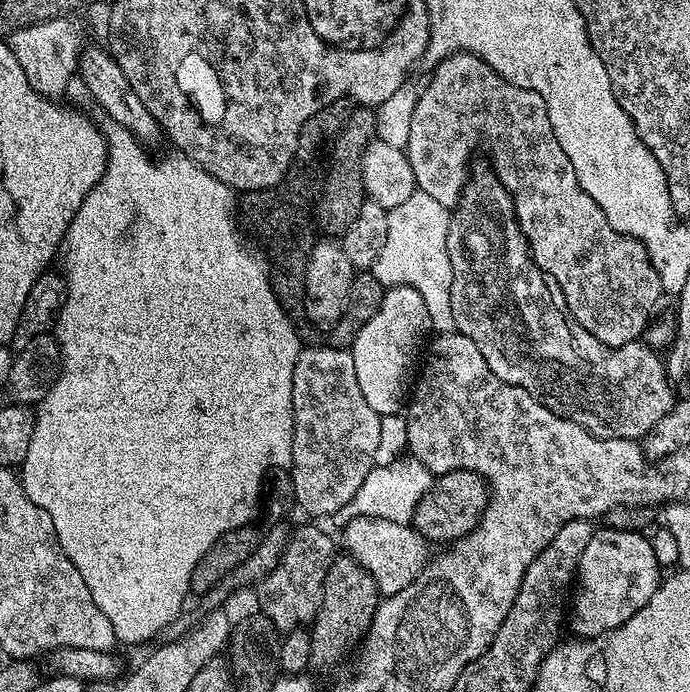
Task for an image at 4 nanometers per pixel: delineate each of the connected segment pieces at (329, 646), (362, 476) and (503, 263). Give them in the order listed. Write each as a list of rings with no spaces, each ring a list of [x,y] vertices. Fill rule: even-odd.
[[[340,554],[333,559],[326,574],[322,606],[310,625],[312,633],[310,668],[313,673],[328,672],[331,668],[338,667],[343,662],[344,655],[356,642],[358,644],[367,637],[381,599],[380,586],[371,572],[367,572],[351,555]]]
[[[308,348],[301,351],[294,366],[294,438],[292,439],[292,495],[295,507],[312,516],[335,517],[358,494],[358,486],[366,482],[366,474],[376,467],[375,455],[381,433],[380,415],[366,402],[358,387],[354,358],[348,348]]]
[[[485,170],[485,172],[473,171],[469,175],[464,189],[460,192],[460,201],[456,203],[455,208],[451,209],[448,217],[446,250],[450,254],[450,270],[452,271],[450,310],[454,310],[456,331],[466,338],[470,338],[470,342],[474,342],[474,346],[478,346],[478,350],[482,350],[482,358],[486,358],[486,366],[490,366],[490,370],[494,370],[494,374],[498,374],[498,378],[502,378],[502,382],[517,384],[519,388],[525,388],[535,400],[542,402],[542,406],[549,408],[554,415],[566,418],[578,426],[582,426],[590,434],[602,438],[639,441],[645,432],[652,429],[654,422],[658,422],[658,418],[662,418],[662,414],[666,414],[672,409],[674,403],[672,388],[674,388],[674,384],[673,381],[668,379],[665,361],[657,349],[649,348],[643,342],[611,348],[602,342],[598,342],[598,338],[594,338],[594,334],[582,330],[582,326],[578,326],[576,321],[573,320],[558,282],[554,282],[554,278],[543,272],[532,260],[532,253],[528,250],[528,239],[522,234],[520,223],[516,221],[516,207],[512,201],[512,194],[508,191],[505,181],[499,180],[495,172],[491,170]]]

